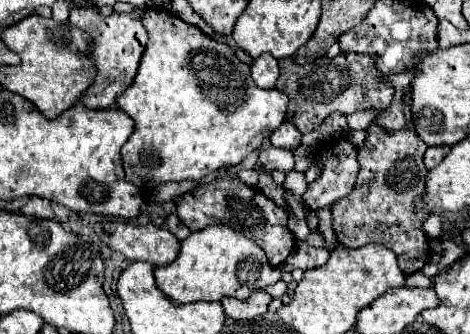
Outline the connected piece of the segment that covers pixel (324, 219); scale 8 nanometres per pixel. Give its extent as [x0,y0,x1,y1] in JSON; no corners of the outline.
[316,205,338,245]

